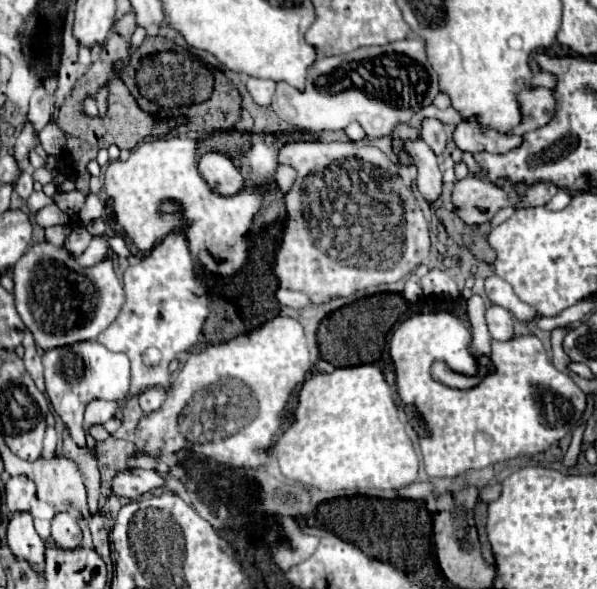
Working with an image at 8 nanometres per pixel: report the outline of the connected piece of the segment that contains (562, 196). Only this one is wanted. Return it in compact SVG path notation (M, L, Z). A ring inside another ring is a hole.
M559 189L559 191L557 191L557 195L555 195L555 197L553 197L545 207L555 211L555 209L563 209L563 207L567 207L567 203L569 203L569 201L571 201L571 195L569 195L565 189Z

